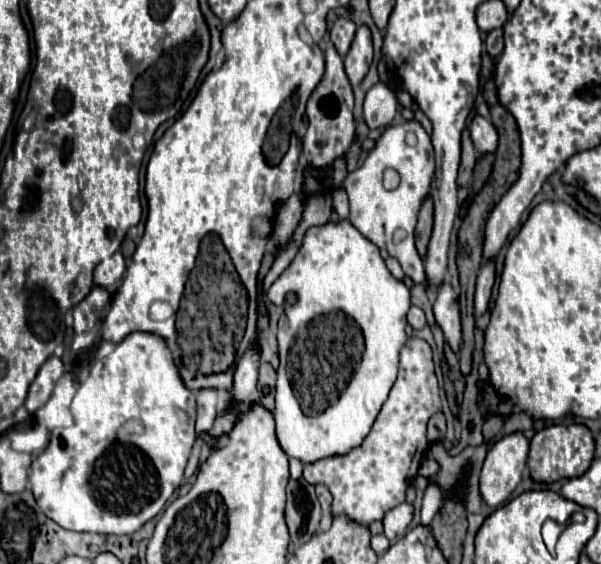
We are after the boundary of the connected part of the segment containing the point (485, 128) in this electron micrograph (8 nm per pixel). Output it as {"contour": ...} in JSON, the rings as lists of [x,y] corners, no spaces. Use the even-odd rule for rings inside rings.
{"contour":[[[475,114],[475,118],[469,124],[469,132],[471,132],[471,140],[473,140],[473,144],[475,144],[479,154],[495,152],[499,136],[497,136],[495,126],[487,118]]]}

